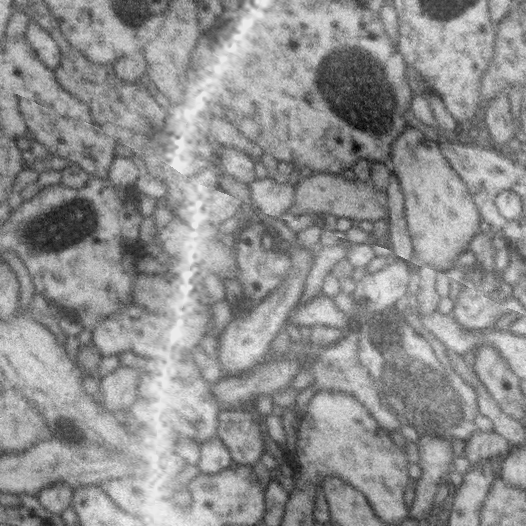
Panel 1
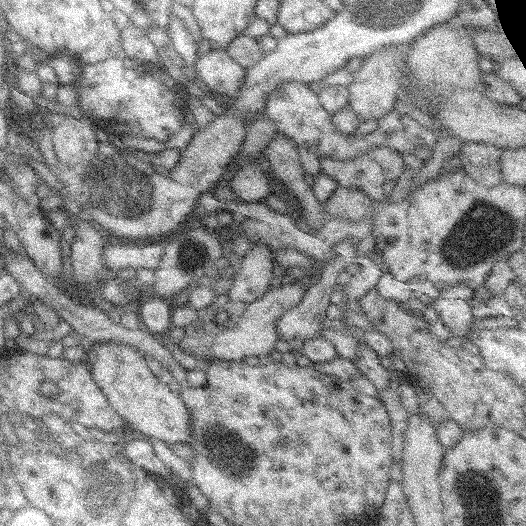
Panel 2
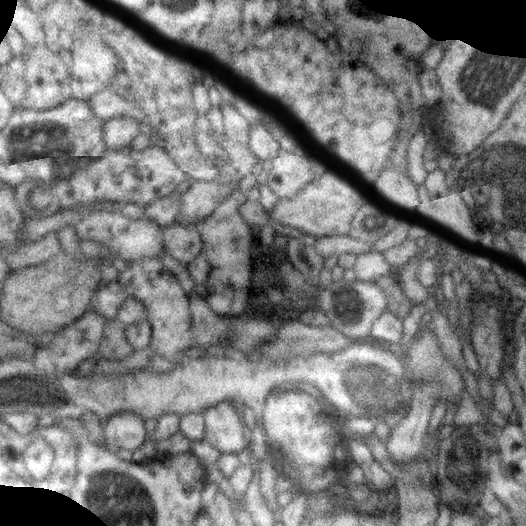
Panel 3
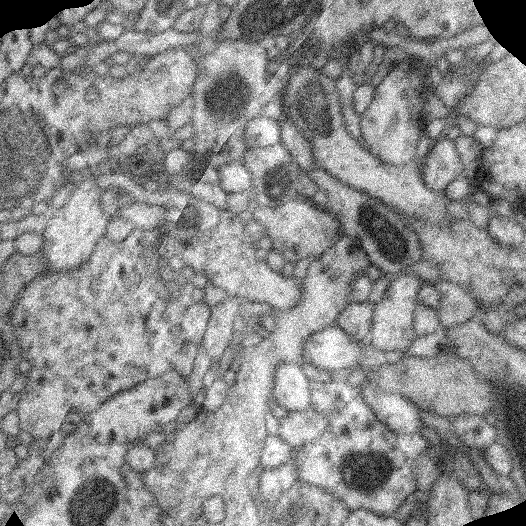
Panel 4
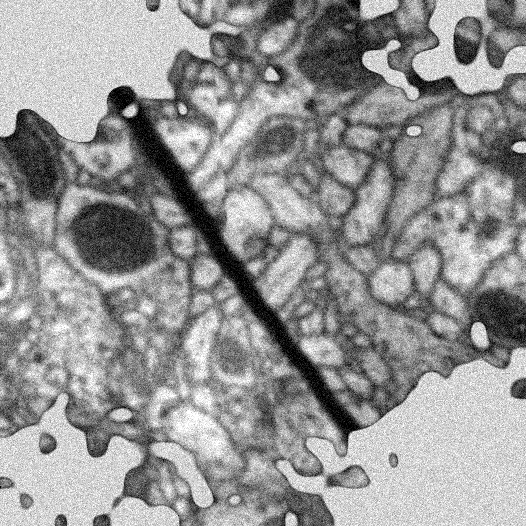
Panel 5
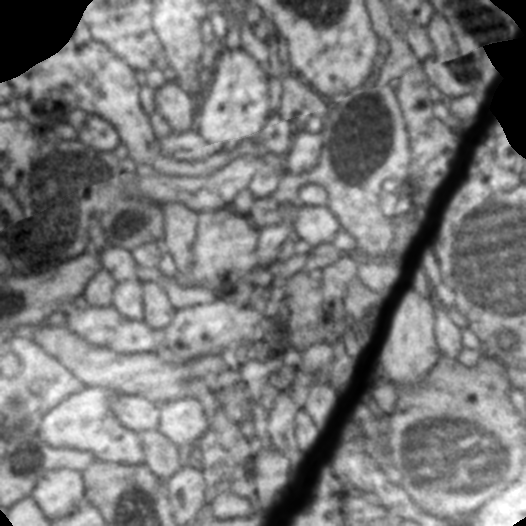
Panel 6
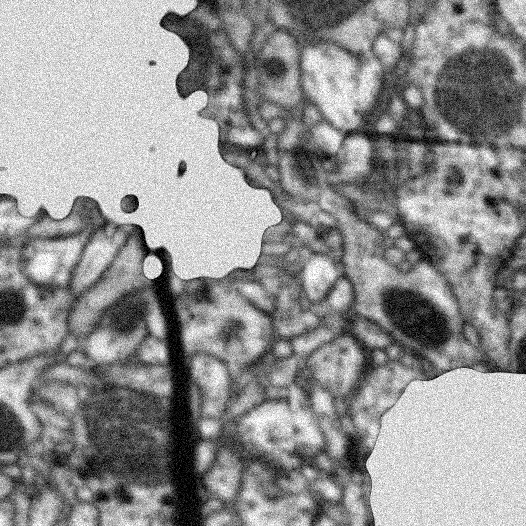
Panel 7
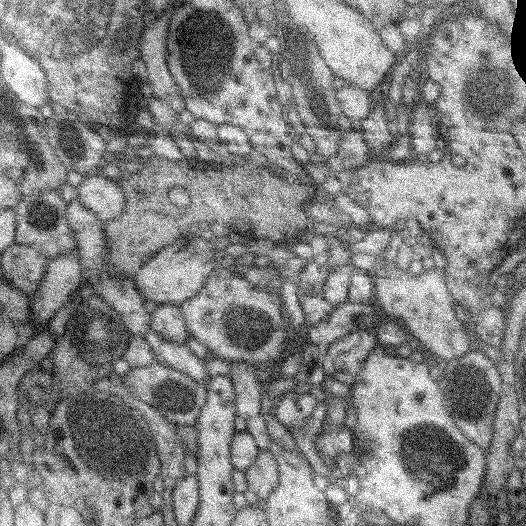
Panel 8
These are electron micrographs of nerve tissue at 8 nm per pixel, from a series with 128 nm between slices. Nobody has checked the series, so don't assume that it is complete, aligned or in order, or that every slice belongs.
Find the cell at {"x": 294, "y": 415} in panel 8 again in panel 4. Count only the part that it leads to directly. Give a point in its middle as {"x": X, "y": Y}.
{"x": 390, "y": 129}

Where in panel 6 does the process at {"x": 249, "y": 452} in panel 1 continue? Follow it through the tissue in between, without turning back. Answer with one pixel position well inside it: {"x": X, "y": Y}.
{"x": 175, "y": 101}

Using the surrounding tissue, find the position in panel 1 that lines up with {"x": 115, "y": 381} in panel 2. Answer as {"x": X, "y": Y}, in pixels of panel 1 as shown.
{"x": 442, "y": 190}

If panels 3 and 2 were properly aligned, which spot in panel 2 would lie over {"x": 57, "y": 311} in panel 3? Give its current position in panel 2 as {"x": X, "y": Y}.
{"x": 414, "y": 89}

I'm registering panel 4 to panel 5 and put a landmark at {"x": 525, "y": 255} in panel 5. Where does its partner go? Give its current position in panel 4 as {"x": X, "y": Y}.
{"x": 354, "y": 515}

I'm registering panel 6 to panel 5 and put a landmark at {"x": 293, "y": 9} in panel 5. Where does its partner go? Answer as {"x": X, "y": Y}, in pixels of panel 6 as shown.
{"x": 64, "y": 130}

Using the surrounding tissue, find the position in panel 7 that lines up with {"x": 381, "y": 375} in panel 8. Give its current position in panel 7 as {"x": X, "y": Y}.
{"x": 373, "y": 377}

